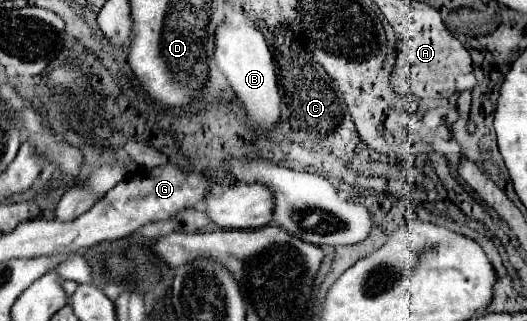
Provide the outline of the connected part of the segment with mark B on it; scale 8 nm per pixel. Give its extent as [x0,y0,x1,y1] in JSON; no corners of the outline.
[215,20,281,128]

